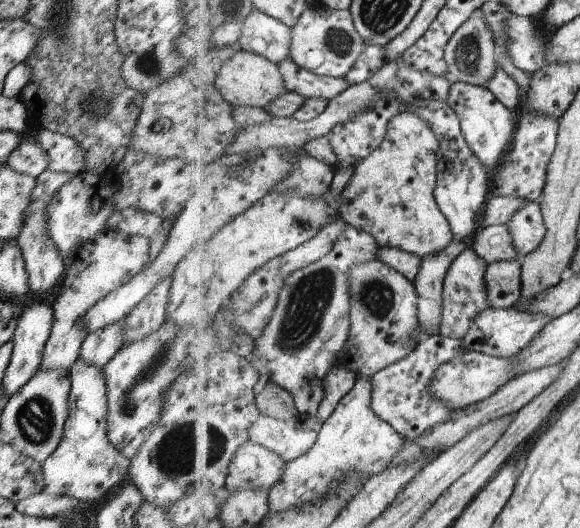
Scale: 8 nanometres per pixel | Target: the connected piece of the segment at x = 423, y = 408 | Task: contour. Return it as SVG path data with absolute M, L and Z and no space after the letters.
M434 335L422 341L406 358L387 366L373 376L372 408L378 417L389 422L404 439L416 440L436 425L452 420L462 409L452 409L429 393L429 384L443 364L468 353L461 340Z

